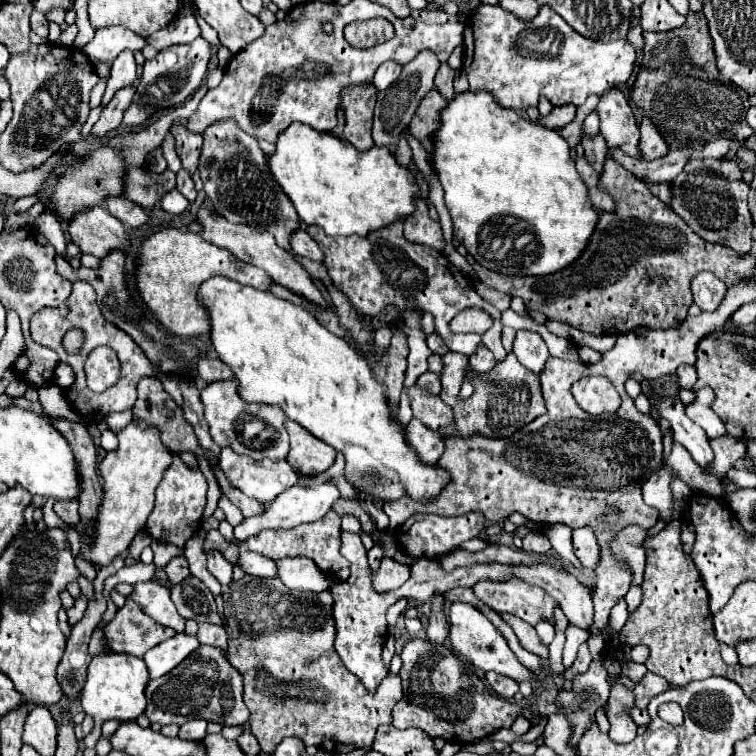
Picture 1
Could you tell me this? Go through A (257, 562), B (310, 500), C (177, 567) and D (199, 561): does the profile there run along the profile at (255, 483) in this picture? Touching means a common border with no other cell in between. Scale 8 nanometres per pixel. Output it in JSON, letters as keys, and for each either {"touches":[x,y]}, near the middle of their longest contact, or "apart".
{"A":"apart","B":{"touches":[280,493]},"C":"apart","D":"apart"}

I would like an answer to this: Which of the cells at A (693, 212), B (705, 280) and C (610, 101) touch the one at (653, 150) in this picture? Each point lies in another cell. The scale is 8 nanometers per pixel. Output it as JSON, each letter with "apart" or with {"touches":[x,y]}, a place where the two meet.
{"A":"apart","B":"apart","C":{"touches":[638,143]}}

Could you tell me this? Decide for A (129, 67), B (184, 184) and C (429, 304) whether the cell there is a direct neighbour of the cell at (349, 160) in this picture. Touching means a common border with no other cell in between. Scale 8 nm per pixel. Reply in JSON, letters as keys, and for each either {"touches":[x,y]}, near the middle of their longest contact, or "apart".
{"A":"apart","B":"apart","C":{"touches":[356,233]}}

